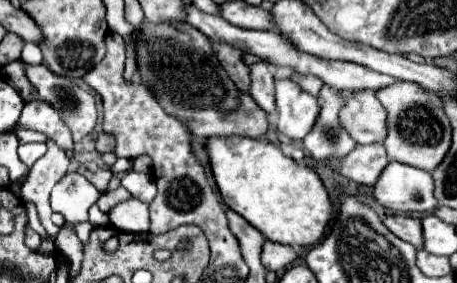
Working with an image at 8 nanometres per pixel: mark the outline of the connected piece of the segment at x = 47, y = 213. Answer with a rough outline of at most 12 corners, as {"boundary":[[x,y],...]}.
{"boundary":[[47,141],[47,153],[31,167],[21,199],[33,201],[39,221],[55,240],[49,193],[65,177],[69,159]]}

